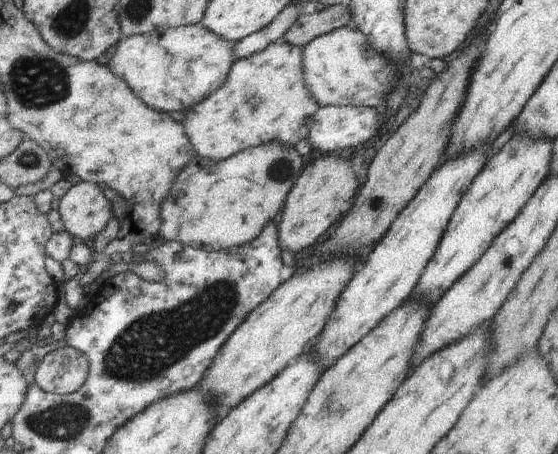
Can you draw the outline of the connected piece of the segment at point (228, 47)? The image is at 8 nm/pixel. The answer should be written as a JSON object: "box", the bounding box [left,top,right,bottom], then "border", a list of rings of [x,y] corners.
{"box":[106,23,238,113],"border":[[[198,23],[126,37],[117,44],[106,65],[124,78],[134,94],[154,110],[184,113],[226,84],[237,61],[236,46],[238,42],[230,42]]]}

